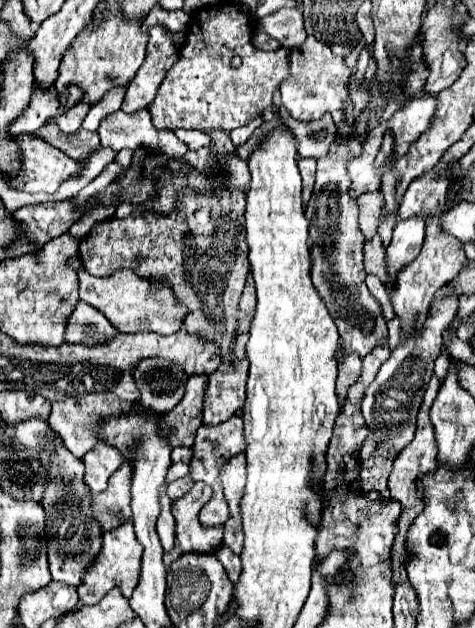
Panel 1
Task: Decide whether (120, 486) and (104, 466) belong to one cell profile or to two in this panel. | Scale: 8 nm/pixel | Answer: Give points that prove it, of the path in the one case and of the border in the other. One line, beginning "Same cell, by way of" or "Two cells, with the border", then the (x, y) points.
Two cells, with the border (93, 494), (101, 493), (107, 489), (109, 478), (122, 466), (125, 459)

